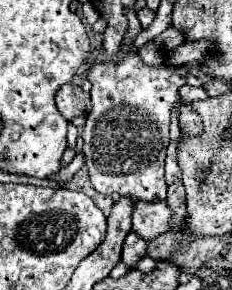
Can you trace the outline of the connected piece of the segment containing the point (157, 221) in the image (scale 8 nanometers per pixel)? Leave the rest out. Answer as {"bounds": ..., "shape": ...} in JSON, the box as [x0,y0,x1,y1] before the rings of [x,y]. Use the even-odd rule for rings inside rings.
{"bounds":[131,202,171,240],"shape":[[[135,202],[131,232],[137,232],[145,240],[153,240],[169,230],[169,218],[171,210],[165,202]]]}

